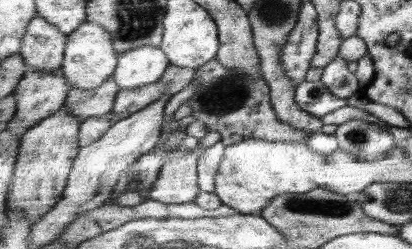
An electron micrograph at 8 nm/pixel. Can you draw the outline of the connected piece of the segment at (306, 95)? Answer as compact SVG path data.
M302 82L297 88L297 104L315 116L327 116L349 104L347 98L339 98L330 92L328 86L319 82Z

